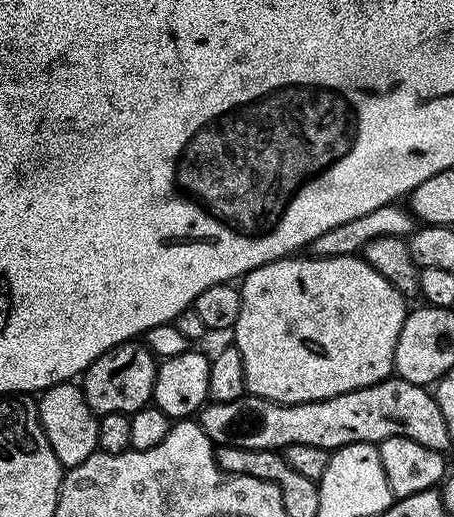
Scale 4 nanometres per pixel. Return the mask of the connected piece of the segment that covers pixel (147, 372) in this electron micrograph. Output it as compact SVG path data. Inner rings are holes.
M130 341L113 347L85 370L83 390L87 405L91 405L94 415L98 417L107 413L132 413L150 406L158 366L158 360L144 342Z

